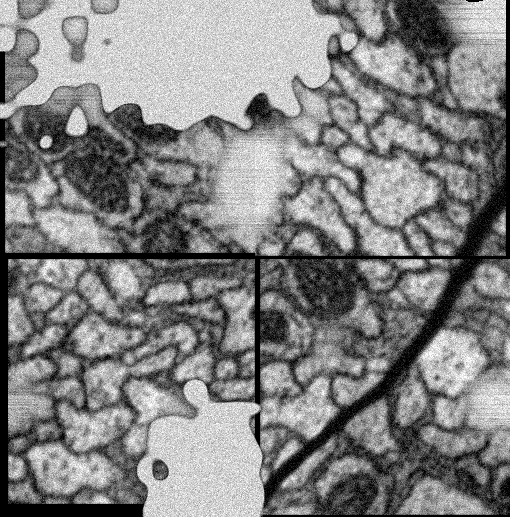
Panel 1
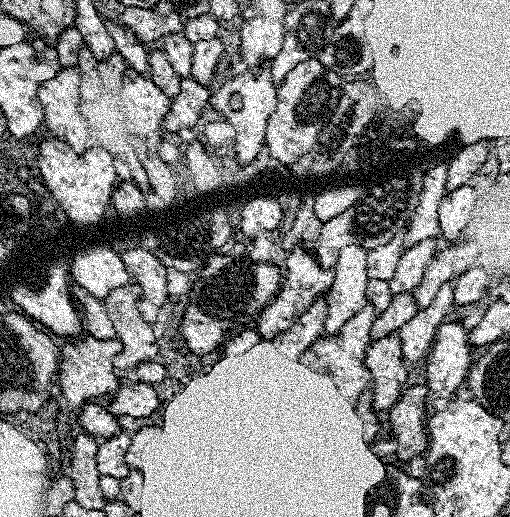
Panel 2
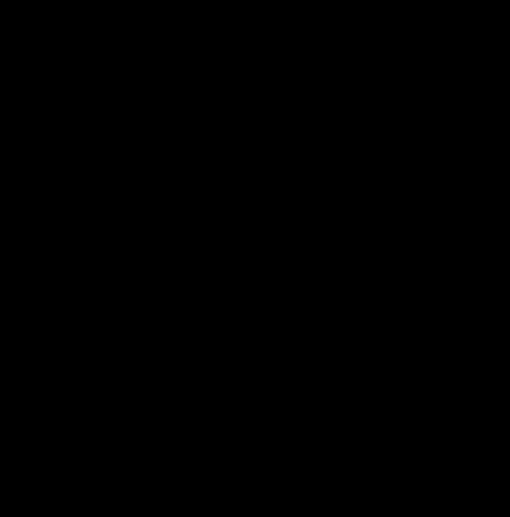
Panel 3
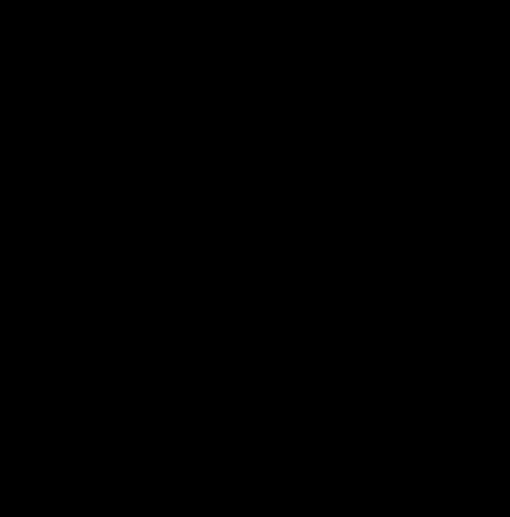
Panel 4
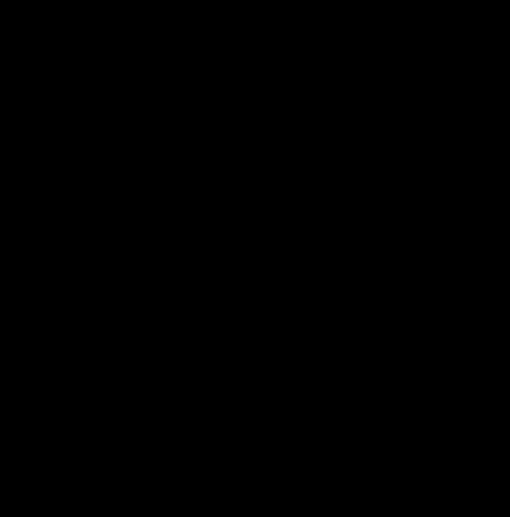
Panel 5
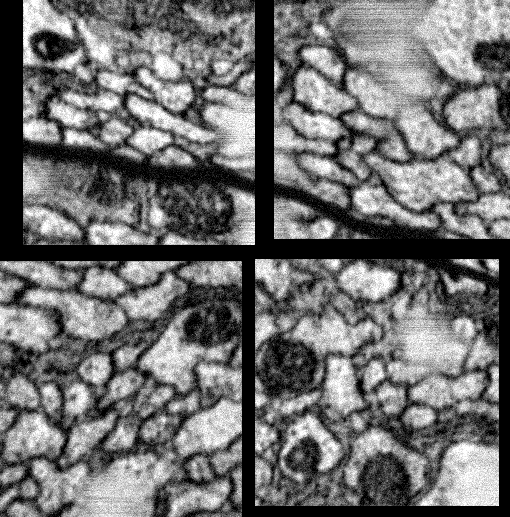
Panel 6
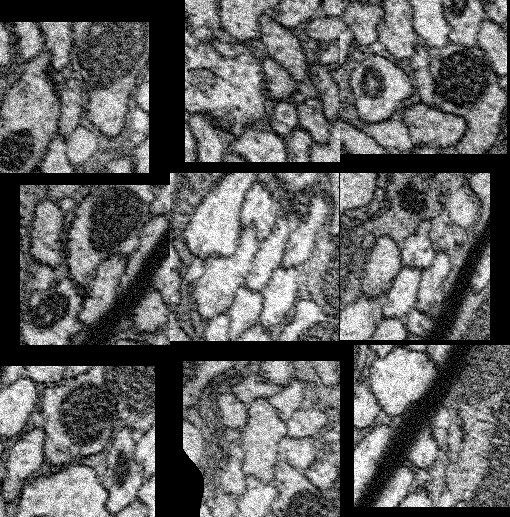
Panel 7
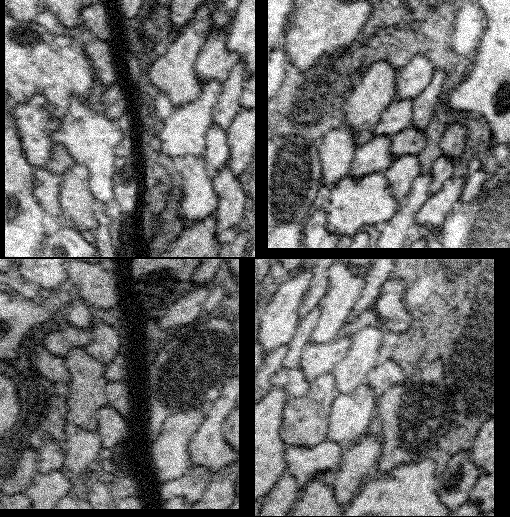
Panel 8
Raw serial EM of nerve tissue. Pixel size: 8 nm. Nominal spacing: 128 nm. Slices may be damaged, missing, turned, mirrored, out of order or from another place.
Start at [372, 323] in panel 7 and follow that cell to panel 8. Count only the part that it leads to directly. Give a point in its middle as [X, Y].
[337, 149]

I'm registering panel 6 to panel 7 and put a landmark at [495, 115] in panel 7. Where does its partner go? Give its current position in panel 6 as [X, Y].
[306, 331]

